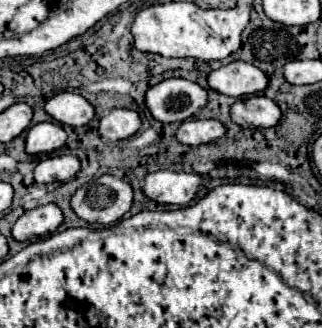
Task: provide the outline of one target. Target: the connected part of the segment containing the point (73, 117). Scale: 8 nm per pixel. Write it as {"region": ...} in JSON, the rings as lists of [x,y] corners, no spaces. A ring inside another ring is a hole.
{"region":[[[59,92],[45,104],[47,114],[69,126],[85,126],[95,116],[95,106],[77,92]]]}

